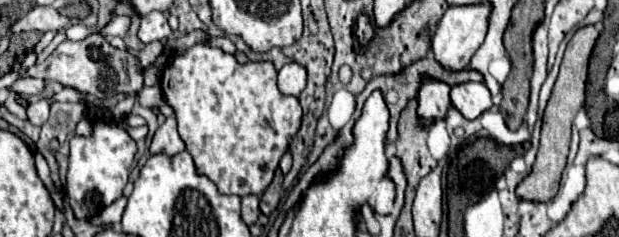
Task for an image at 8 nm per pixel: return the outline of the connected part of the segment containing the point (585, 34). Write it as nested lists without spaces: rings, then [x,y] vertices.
[[[595,25],[583,27],[579,29],[573,39],[567,43],[563,61],[561,61],[561,69],[553,87],[553,93],[549,97],[549,103],[545,107],[543,113],[543,125],[541,125],[541,145],[537,151],[537,159],[533,163],[533,169],[529,175],[523,177],[523,181],[517,185],[515,195],[519,199],[525,201],[537,201],[537,203],[545,203],[549,199],[555,197],[557,189],[559,189],[559,179],[567,161],[567,153],[569,153],[569,139],[571,139],[571,123],[573,117],[579,109],[583,109],[585,105],[585,79],[587,79],[587,63],[593,51],[593,45],[599,37],[599,29]]]

